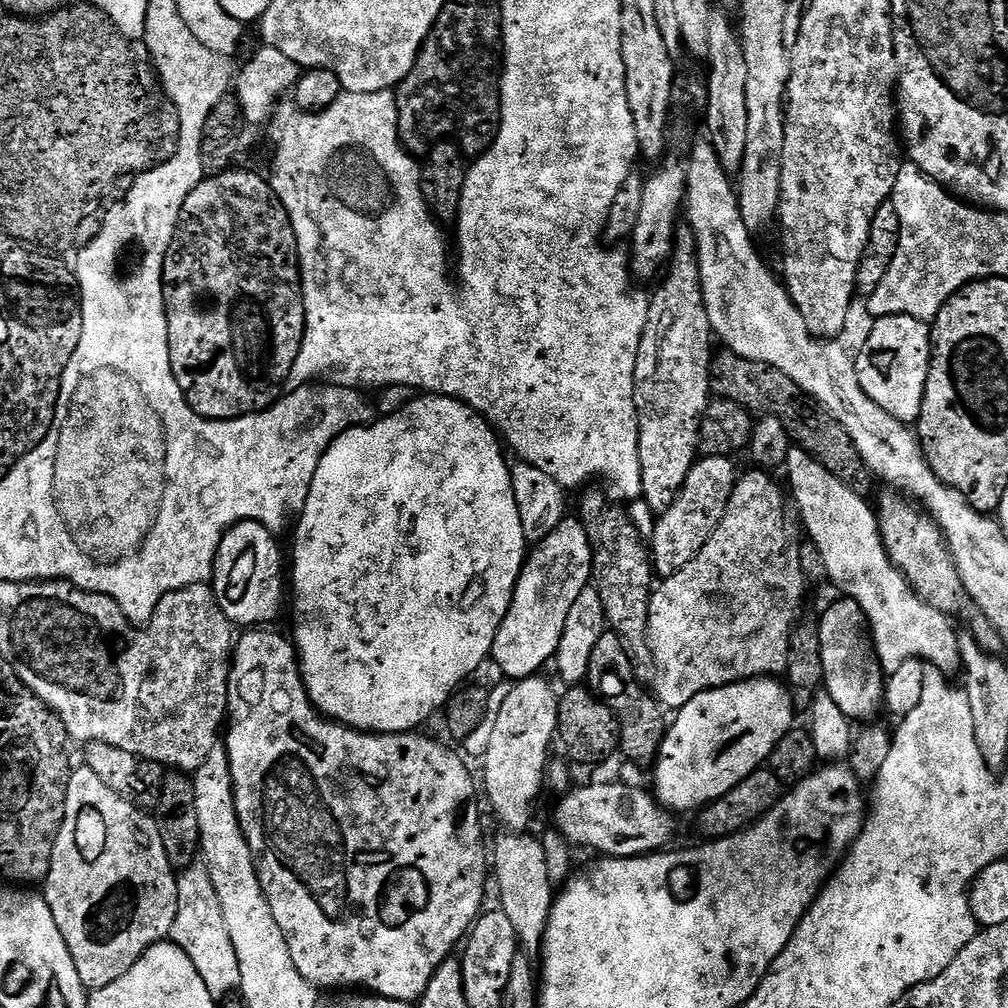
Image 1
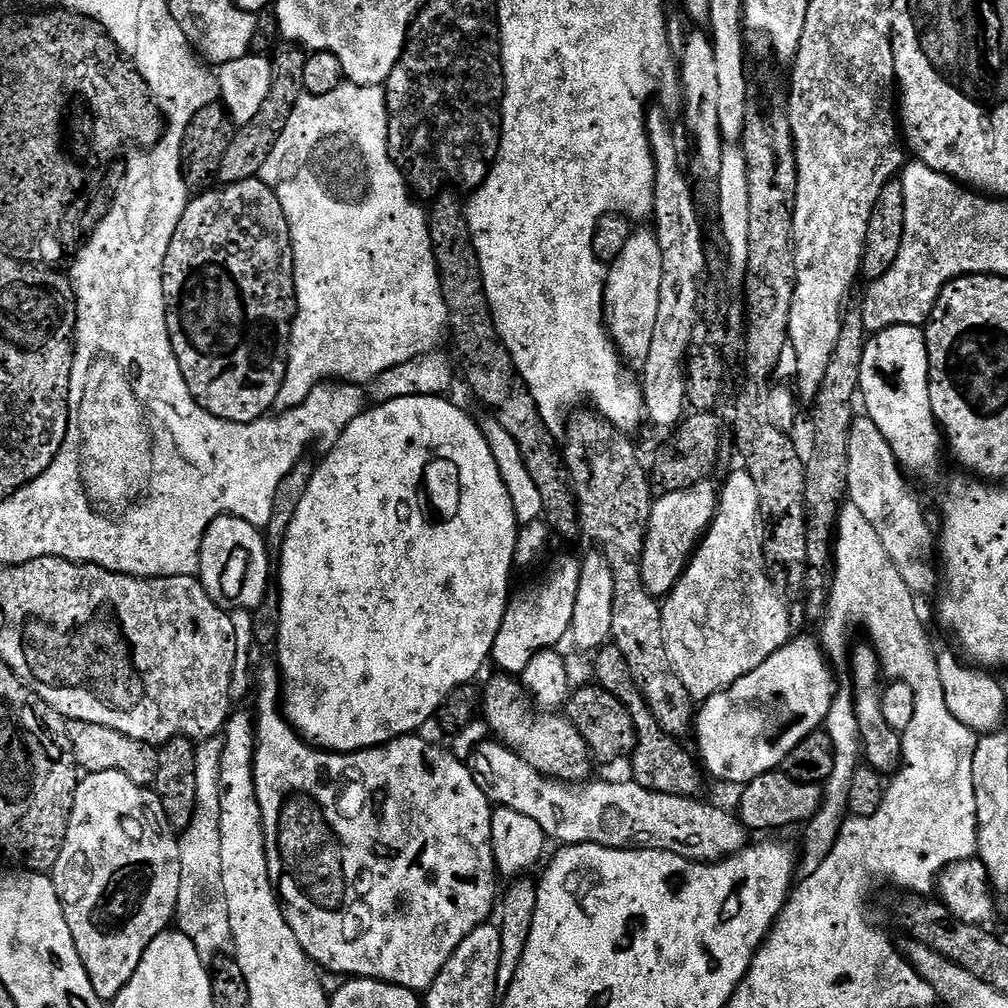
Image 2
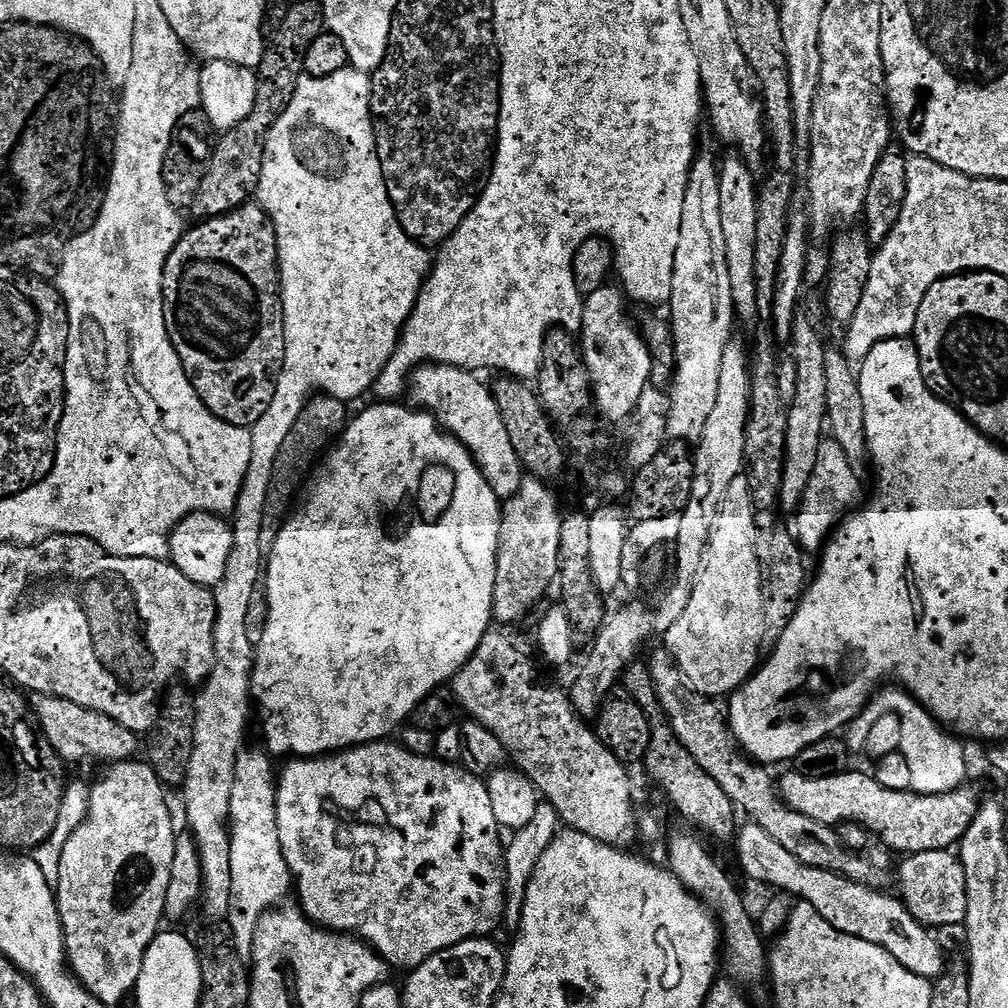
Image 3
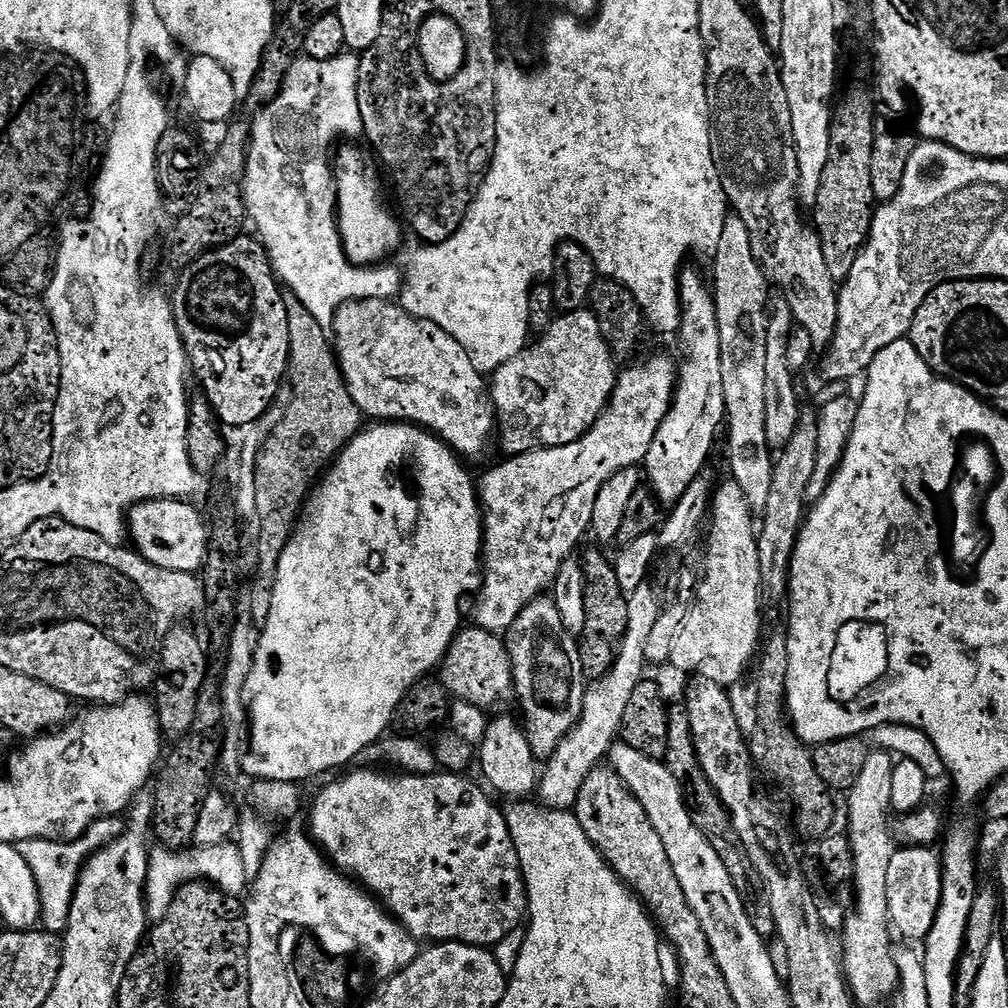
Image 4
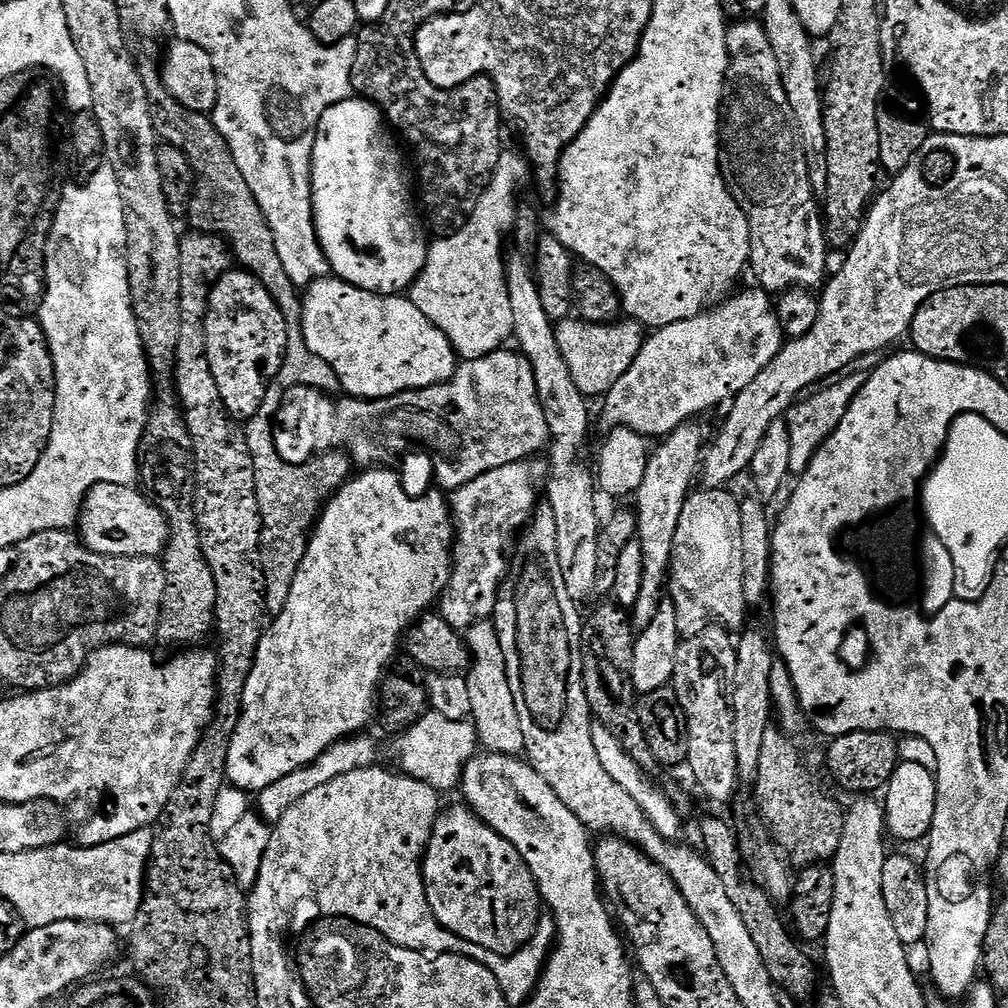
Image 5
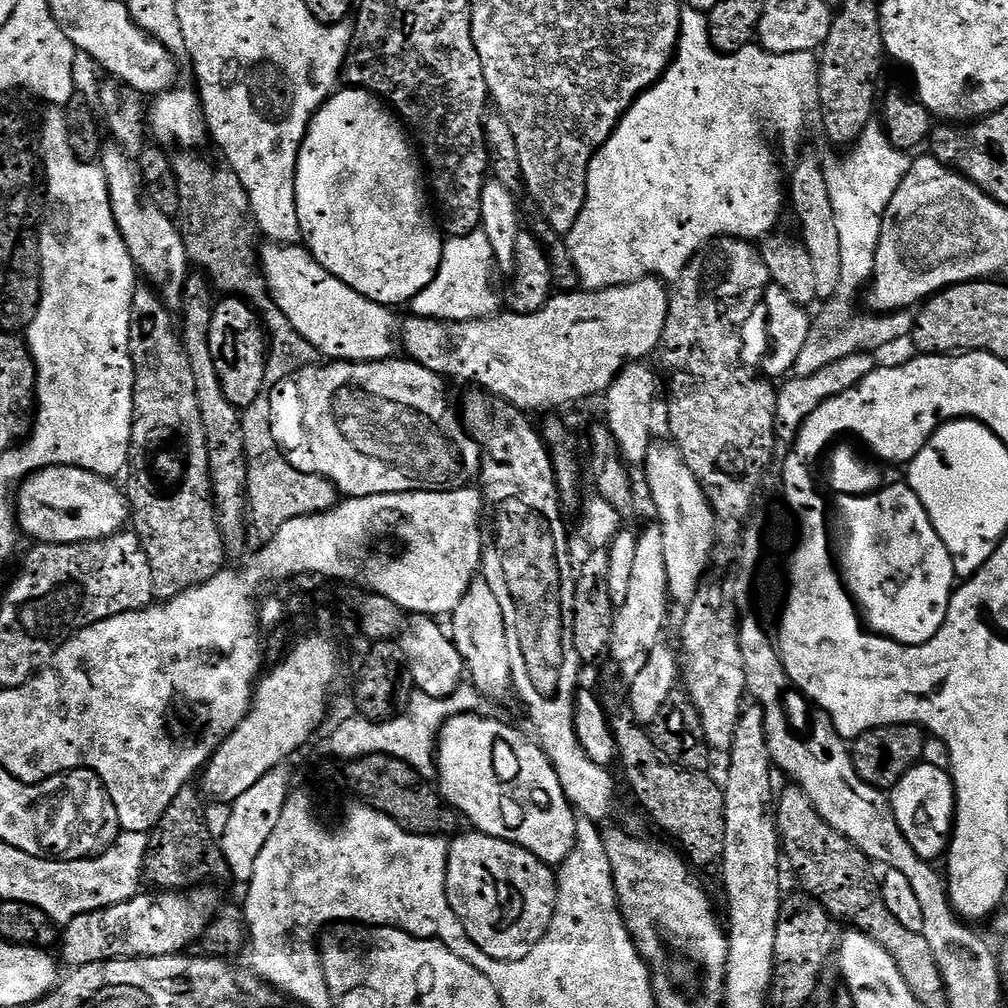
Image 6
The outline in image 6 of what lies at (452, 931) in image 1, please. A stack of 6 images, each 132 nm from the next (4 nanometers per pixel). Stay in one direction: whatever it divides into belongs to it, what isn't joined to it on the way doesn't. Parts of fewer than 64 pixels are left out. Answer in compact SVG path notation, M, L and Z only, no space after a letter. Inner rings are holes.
M468 830L465 836L458 837L456 841L453 839L449 843L448 865L446 866L446 878L444 879L444 897L460 920L460 925L466 930L470 942L474 942L474 946L478 946L478 950L490 954L490 958L495 960L521 960L526 958L526 954L530 954L530 950L534 950L534 946L538 946L538 942L546 934L546 930L552 921L552 915L556 909L556 872L549 865L543 864L530 850L526 850L522 846L488 836L485 832Z

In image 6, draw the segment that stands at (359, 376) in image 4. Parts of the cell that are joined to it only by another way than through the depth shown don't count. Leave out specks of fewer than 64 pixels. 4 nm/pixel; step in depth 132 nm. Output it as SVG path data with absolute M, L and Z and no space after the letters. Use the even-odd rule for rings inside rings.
M265 243L259 249L258 263L262 269L264 281L267 284L268 292L278 310L286 314L290 326L310 346L316 348L321 357L327 358L332 362L351 362L353 364L369 364L375 360L391 360L398 352L398 320L391 307L383 304L375 304L373 300L367 300L362 294L358 294L346 282L334 278L320 263L315 260L312 253L304 246L289 246L286 244Z

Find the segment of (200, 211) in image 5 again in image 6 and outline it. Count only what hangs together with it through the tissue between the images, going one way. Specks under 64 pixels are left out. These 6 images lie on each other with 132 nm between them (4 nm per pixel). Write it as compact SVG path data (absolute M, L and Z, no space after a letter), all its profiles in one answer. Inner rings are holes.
M180 150L171 157L172 169L178 182L178 227L184 240L186 254L193 265L208 277L217 293L228 298L239 298L252 309L262 325L266 337L264 386L271 390L287 376L301 372L317 363L318 353L302 334L290 326L286 314L278 310L264 281L258 263L258 229L252 219L252 207L239 178L227 166L215 168L196 150ZM267 391L260 392L248 408L243 409L240 429L244 439L244 453L248 456L248 486L246 489L246 508L250 513L250 532L267 542L294 518L316 516L336 507L338 493L335 486L326 478L298 471L285 460L272 438L270 423L270 396Z

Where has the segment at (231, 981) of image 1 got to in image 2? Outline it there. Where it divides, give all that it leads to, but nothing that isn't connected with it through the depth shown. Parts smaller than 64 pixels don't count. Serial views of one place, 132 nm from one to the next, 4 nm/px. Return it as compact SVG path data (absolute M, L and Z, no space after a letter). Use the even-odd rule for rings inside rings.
M213 738L203 741L196 749L196 815L187 828L179 833L180 885L174 917L175 927L190 938L205 958L216 956L232 942L230 914L222 890L220 858L220 750L222 744Z

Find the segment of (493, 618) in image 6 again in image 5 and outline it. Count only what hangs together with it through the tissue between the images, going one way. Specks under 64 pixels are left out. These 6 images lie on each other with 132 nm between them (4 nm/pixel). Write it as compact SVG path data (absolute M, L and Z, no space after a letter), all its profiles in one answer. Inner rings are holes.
M486 619L472 624L466 630L466 643L470 657L470 667L466 672L472 707L470 720L476 725L479 743L489 752L520 756L524 752L522 722L518 722L518 706L514 706L514 694L506 674L506 658L502 654L502 642L495 623Z

